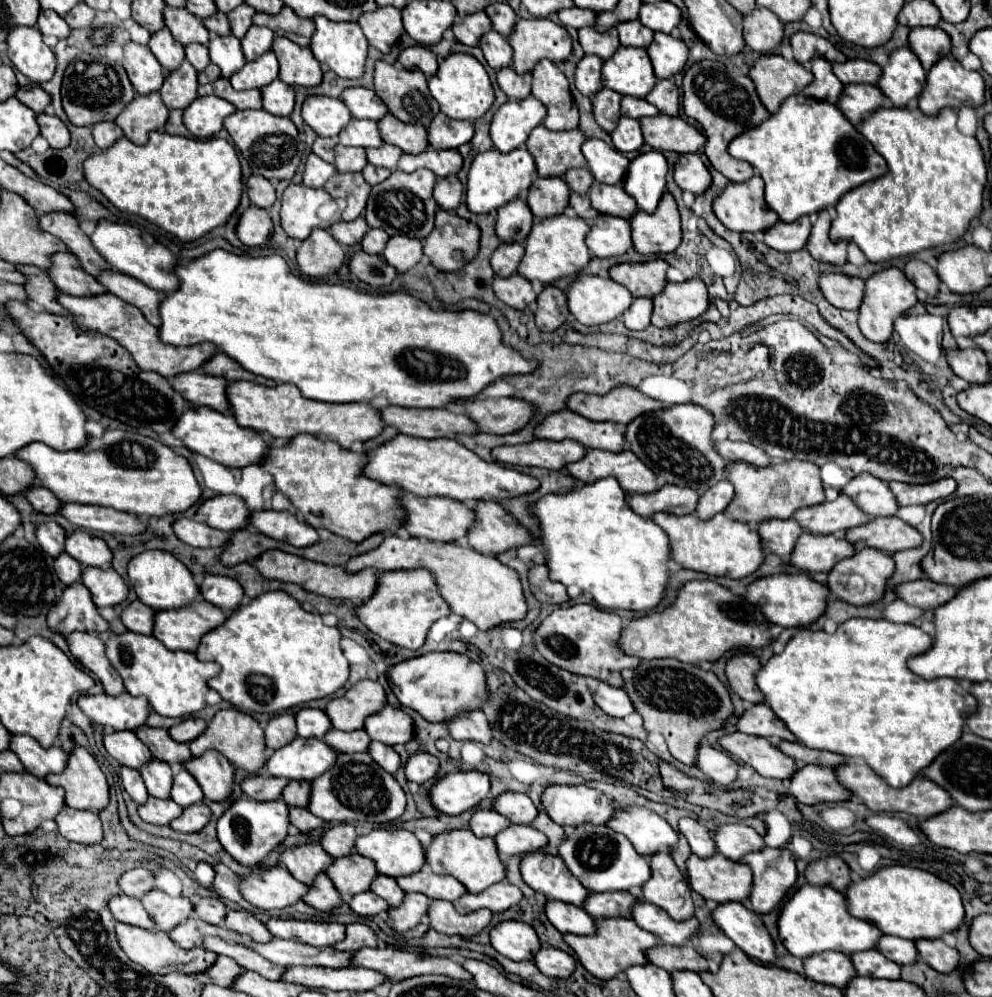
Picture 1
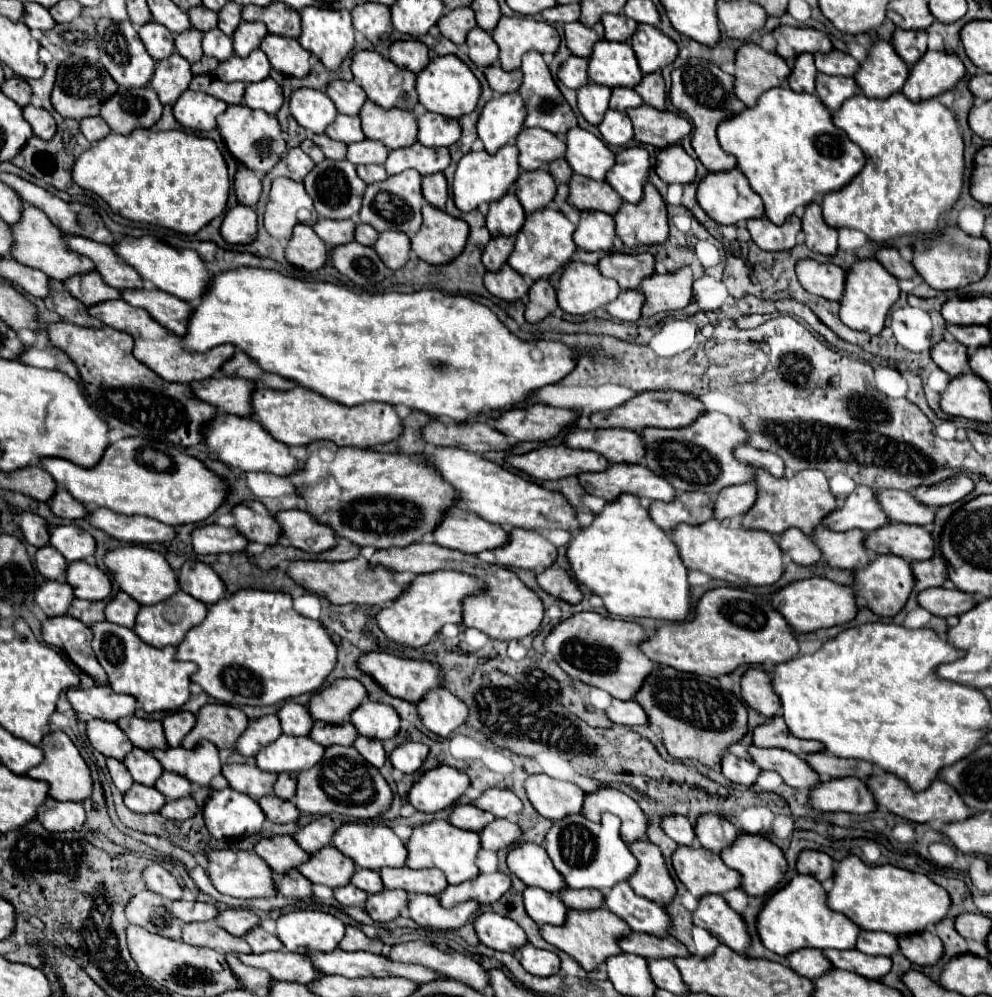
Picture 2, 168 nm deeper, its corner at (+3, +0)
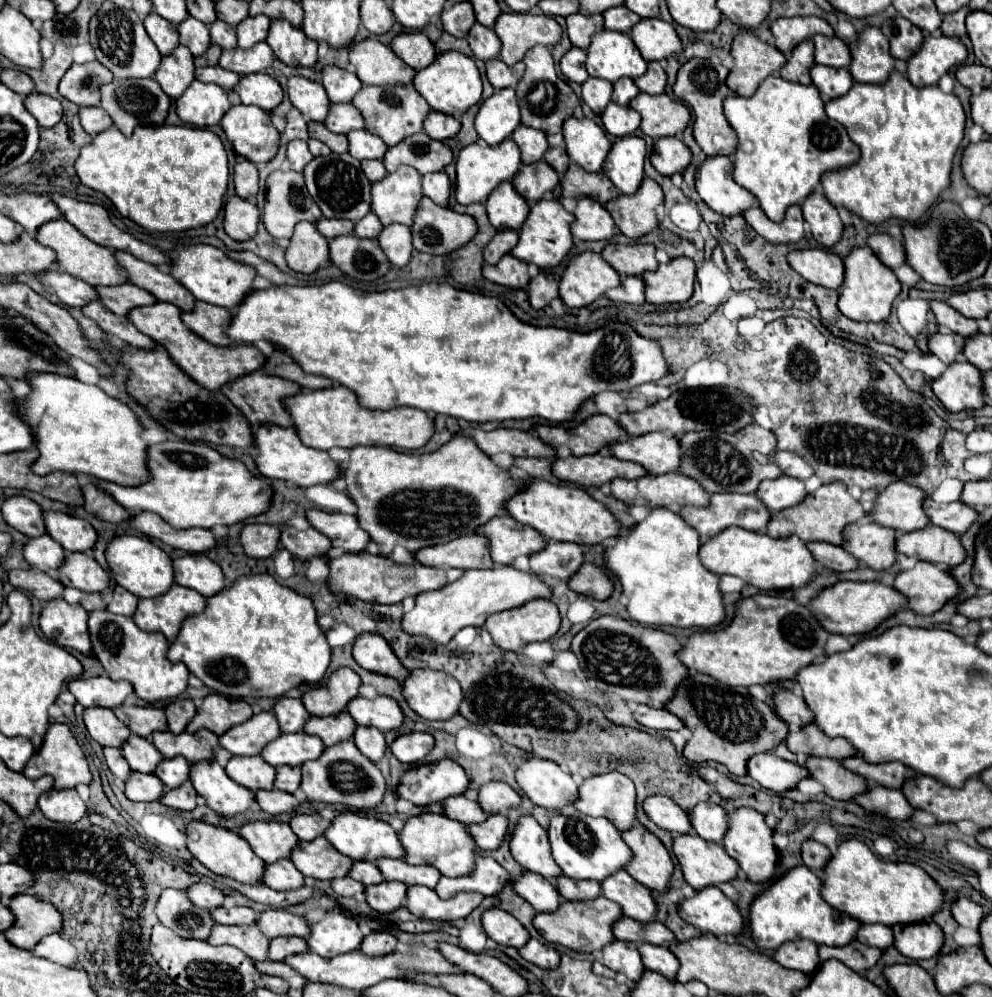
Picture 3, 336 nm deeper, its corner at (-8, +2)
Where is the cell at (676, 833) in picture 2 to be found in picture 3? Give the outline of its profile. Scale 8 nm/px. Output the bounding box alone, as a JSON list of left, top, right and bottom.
[643,794,693,834]

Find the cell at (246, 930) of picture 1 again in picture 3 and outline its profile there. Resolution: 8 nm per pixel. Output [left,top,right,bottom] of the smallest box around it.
[269,936,307,960]

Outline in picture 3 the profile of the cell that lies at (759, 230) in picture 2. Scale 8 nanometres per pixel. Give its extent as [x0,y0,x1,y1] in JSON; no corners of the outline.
[745,206,805,244]

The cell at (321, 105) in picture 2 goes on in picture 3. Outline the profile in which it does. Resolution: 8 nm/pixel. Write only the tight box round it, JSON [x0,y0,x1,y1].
[289,76,331,122]

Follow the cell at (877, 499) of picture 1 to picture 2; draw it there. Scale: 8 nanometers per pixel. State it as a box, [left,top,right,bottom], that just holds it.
[876,490,936,526]

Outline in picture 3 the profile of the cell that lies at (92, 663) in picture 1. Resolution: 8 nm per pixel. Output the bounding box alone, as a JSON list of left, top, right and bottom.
[39,598,93,656]

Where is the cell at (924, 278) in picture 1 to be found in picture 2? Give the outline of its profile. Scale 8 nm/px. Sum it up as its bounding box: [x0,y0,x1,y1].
[874,246,916,280]

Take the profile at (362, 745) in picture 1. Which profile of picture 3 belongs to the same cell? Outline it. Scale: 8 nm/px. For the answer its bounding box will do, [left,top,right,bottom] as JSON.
[305,712,357,746]

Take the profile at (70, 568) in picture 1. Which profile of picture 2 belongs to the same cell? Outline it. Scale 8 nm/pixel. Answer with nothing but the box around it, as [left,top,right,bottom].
[36,544,68,580]

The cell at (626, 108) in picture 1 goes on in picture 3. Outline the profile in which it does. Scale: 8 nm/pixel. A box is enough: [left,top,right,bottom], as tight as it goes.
[613,78,641,106]

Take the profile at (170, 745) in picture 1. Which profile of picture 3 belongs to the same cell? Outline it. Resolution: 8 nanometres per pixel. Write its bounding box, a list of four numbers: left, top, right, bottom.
[115,706,167,738]

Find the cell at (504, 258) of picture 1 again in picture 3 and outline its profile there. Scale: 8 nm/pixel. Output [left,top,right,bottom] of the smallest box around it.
[485,230,519,264]

